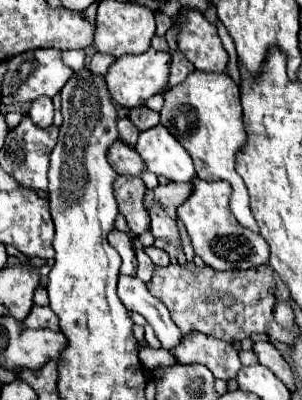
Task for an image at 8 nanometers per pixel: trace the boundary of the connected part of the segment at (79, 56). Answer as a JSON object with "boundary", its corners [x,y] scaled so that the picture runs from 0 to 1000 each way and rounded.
{"boundary":[[[275,123],[209,128],[209,153],[222,153],[222,163],[242,168],[242,183],[262,183],[281,168],[281,128]]]}

